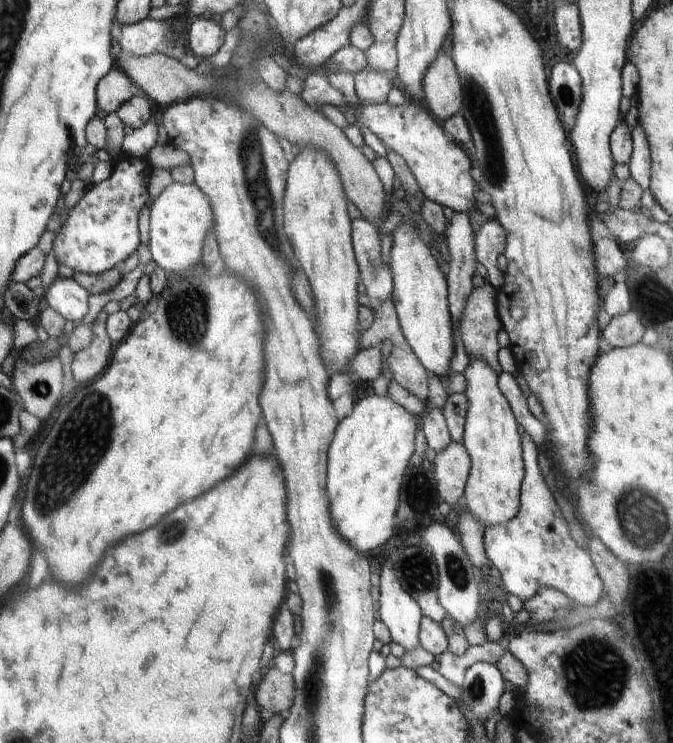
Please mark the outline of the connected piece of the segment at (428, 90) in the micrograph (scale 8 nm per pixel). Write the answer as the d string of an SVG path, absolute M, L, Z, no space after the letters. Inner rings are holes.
M441 48L437 59L426 70L422 80L424 99L428 108L438 120L448 120L461 110L464 103L464 89L456 62L449 52Z

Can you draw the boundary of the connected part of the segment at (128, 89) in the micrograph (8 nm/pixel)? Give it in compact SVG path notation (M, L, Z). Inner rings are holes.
M117 66L99 84L99 107L108 115L117 113L129 100L142 95L146 95L146 92L138 84L134 84L134 80Z

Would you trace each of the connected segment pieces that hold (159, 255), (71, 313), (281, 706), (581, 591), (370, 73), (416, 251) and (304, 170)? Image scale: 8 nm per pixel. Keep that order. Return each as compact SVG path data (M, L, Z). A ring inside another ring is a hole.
M172 182L168 184L158 194L158 198L152 202L150 208L150 254L152 260L156 262L158 267L162 268L165 273L188 274L190 268L194 268L200 262L200 252L205 250L206 240L210 238L210 230L215 228L215 218L213 215L213 207L208 197L201 191L201 188L192 184L180 184L180 182Z
M59 274L48 288L45 297L50 307L77 325L88 316L92 295L76 278L64 278Z
M270 668L258 686L256 702L260 708L280 715L290 710L295 697L295 684L291 674L282 673L278 668Z
M526 432L522 435L522 448L525 449L525 478L522 484L520 511L516 518L510 520L510 522L499 526L486 526L484 530L483 545L490 565L498 568L500 579L506 590L510 594L518 596L524 602L534 598L542 588L554 588L554 590L562 592L564 596L568 596L570 600L574 600L583 608L596 606L600 602L600 598L602 598L603 584L596 572L592 558L590 558L585 549L579 547L572 539L568 523L564 519L546 481L544 481L542 473L540 473L538 447Z
M368 66L354 75L355 91L360 102L382 104L386 102L388 93L396 86L397 81L390 72L380 72Z
M403 221L392 232L392 237L389 264L393 280L391 300L395 304L400 328L427 374L444 380L454 357L454 326L448 310L448 277L434 258L429 244L422 240L419 230L412 223Z
M302 148L290 163L289 178L286 183L285 198L285 234L294 247L296 258L300 263L300 270L305 273L314 294L316 302L316 322L320 326L320 340L322 340L322 360L326 366L338 373L348 371L350 362L358 352L358 280L361 270L356 266L353 240L350 240L350 218L346 214L346 200L342 192L342 180L338 176L338 168L334 160L330 160L324 152L316 148Z

